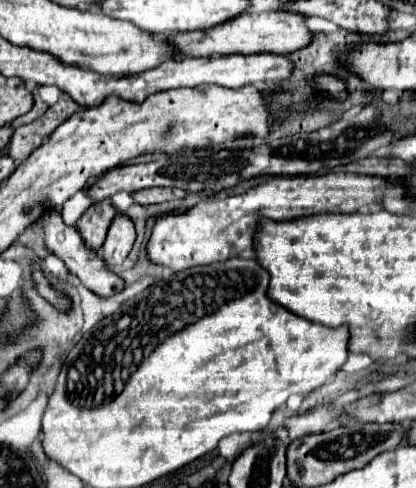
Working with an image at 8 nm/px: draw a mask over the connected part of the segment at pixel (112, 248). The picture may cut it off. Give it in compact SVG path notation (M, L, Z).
M116 215L110 223L106 241L102 245L102 259L110 269L122 265L122 261L128 257L132 245L136 239L134 223L126 215Z

